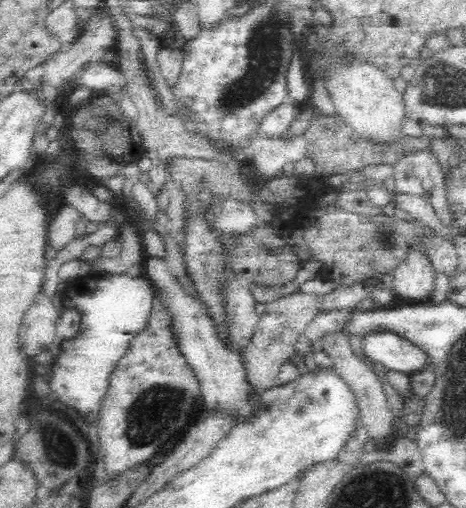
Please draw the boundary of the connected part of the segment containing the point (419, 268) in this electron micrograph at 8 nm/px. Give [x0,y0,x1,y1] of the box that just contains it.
[390,249,434,305]

